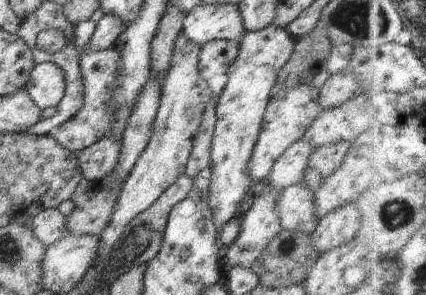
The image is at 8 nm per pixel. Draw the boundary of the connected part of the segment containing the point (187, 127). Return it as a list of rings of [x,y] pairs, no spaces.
[[[182,33],[175,41],[171,68],[164,80],[158,113],[154,120],[151,140],[127,180],[122,183],[109,224],[98,236],[97,261],[103,263],[116,247],[127,225],[140,212],[145,212],[181,176],[191,157],[195,137],[199,132],[205,109],[212,101],[213,91],[199,74],[200,46],[191,43]]]

